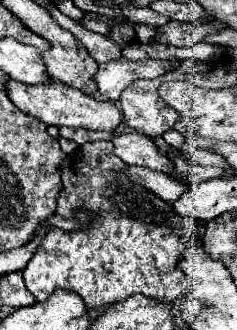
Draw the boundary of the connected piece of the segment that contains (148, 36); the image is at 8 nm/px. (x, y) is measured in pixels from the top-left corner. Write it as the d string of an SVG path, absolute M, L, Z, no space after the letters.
M136 25L136 35L140 43L151 43L155 39L156 28L150 25Z

